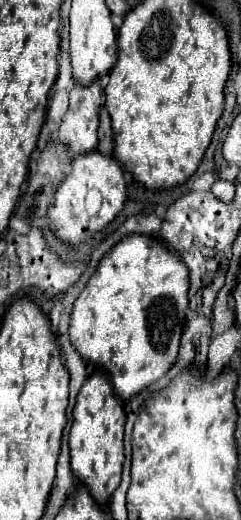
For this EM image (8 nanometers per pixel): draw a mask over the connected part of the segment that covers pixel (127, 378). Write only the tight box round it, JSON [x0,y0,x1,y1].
[70,233,188,401]

